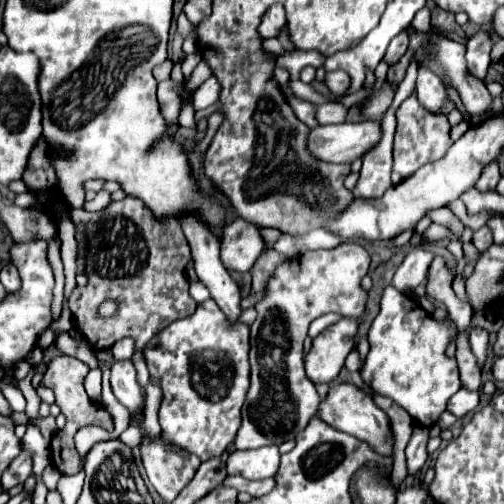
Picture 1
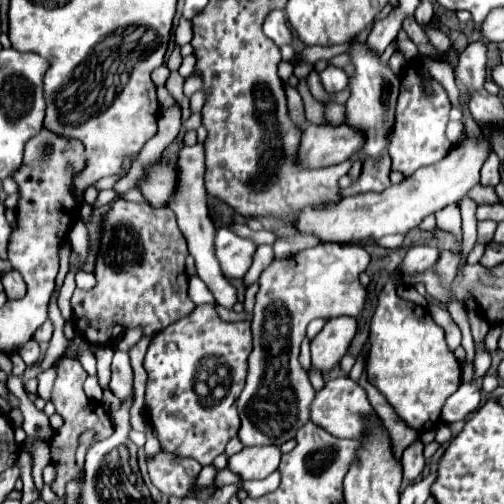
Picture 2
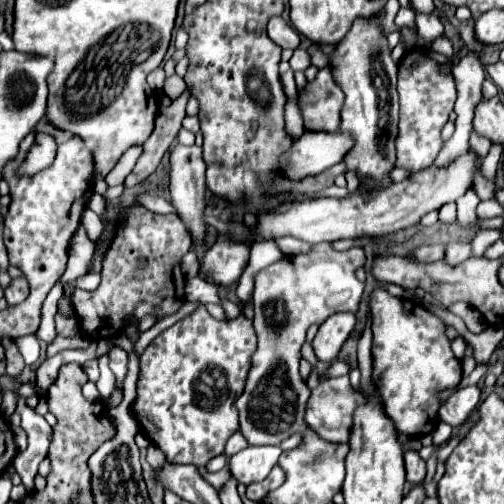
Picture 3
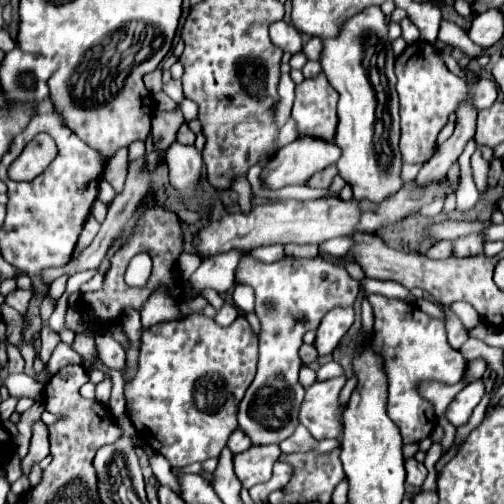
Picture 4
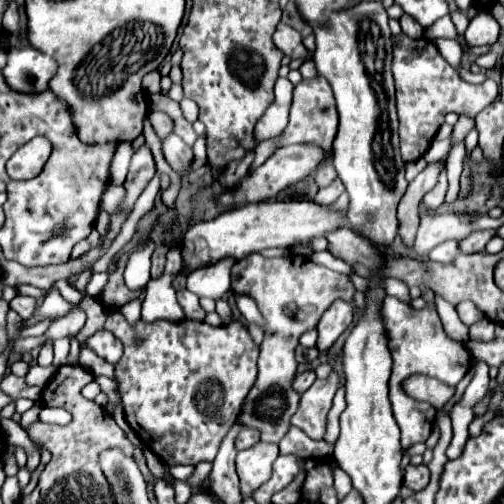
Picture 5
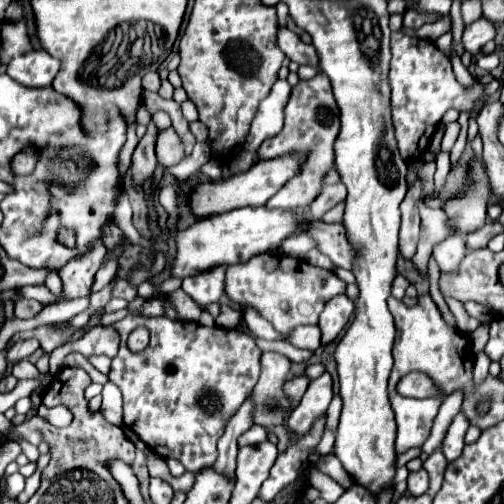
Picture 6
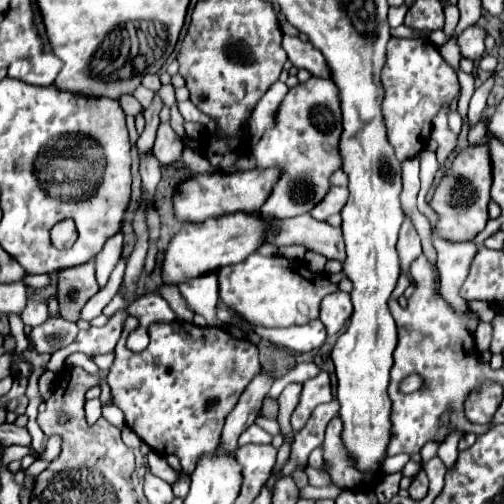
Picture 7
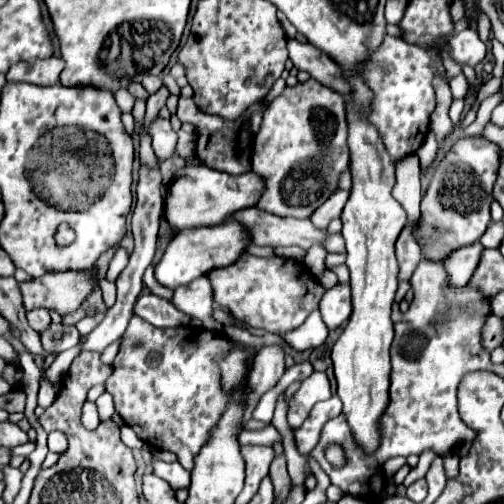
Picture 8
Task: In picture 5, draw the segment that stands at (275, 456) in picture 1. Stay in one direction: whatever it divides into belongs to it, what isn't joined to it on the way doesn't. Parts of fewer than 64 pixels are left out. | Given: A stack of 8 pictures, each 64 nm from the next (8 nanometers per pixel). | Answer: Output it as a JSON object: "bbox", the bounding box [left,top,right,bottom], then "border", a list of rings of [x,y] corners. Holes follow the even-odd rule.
{"bbox":[236,442,278,498],"border":[[[258,442],[256,446],[238,452],[236,470],[240,476],[242,498],[250,498],[254,490],[270,478],[272,464],[276,458],[278,458],[278,446],[268,442]]]}

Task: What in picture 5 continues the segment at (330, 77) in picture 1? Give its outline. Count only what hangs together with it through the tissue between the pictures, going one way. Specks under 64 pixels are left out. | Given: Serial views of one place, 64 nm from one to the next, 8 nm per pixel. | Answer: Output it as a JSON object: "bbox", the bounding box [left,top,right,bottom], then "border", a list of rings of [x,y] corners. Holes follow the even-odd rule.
{"bbox":[278,76,338,166],"border":[[[316,76],[312,80],[302,80],[300,84],[294,86],[294,98],[292,98],[292,106],[290,106],[290,122],[284,128],[284,132],[280,134],[278,148],[290,146],[290,144],[306,144],[306,142],[316,144],[326,154],[326,160],[320,162],[320,166],[326,166],[332,158],[332,142],[334,142],[337,130],[338,112],[328,80],[324,80],[324,76]]]}

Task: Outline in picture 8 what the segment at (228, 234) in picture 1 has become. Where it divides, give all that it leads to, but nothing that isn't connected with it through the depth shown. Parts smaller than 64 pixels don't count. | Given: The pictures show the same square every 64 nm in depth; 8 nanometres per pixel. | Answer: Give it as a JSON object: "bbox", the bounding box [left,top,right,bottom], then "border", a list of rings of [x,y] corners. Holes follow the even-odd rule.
{"bbox":[172,278,222,332],"border":[[[196,278],[188,286],[180,286],[172,294],[172,304],[186,312],[192,318],[198,318],[204,322],[206,330],[212,332],[222,332],[222,326],[212,320],[212,288],[208,284],[208,278]]]}

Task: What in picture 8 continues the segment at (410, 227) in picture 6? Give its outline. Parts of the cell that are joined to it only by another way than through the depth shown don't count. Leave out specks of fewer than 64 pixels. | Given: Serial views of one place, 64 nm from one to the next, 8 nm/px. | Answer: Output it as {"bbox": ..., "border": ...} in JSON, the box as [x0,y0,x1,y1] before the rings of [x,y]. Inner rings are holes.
{"bbox":[396,226,422,280],"border":[[[406,226],[396,240],[396,258],[398,258],[398,266],[400,266],[398,280],[410,280],[412,272],[416,270],[418,262],[422,260],[420,246],[416,244],[416,238],[412,236],[410,226]]]}

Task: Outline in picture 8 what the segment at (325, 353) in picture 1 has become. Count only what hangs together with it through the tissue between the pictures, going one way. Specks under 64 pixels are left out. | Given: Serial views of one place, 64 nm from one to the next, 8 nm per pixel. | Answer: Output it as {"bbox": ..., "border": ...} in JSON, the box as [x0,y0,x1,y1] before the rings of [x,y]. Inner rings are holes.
{"bbox":[320,284,350,330],"border":[[[336,284],[324,292],[320,300],[320,312],[328,330],[336,330],[342,322],[350,318],[350,284]]]}

